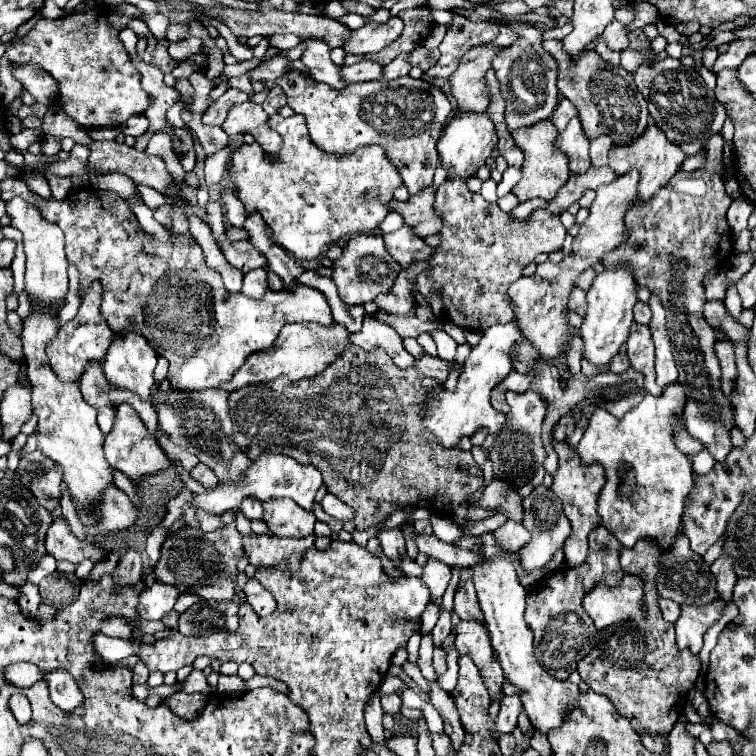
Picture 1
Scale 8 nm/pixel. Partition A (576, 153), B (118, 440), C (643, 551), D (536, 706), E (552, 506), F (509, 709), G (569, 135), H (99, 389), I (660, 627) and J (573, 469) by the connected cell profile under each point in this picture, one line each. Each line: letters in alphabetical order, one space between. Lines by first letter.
A G
B
C I
D
E
F
H
J

